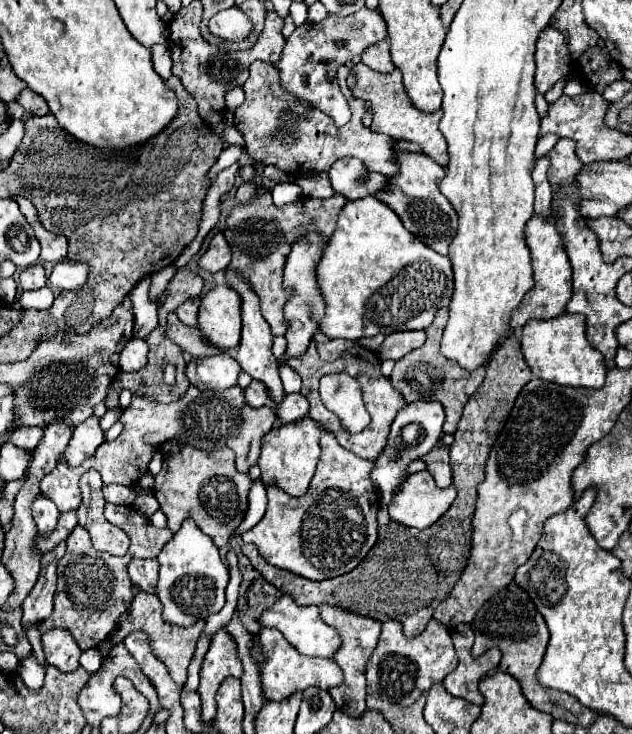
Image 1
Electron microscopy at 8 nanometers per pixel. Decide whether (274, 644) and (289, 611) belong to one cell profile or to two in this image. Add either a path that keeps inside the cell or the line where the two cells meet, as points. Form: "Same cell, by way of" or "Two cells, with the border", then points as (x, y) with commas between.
Two cells, with the border (261, 628), (274, 628), (277, 629), (277, 632), (282, 632), (285, 640), (288, 640), (288, 643), (302, 655), (333, 659)

